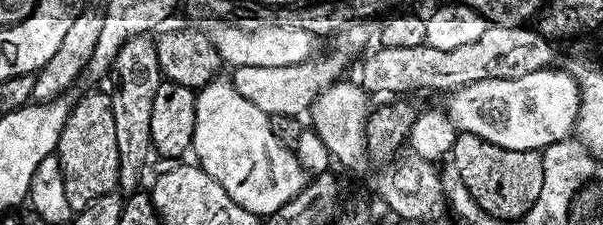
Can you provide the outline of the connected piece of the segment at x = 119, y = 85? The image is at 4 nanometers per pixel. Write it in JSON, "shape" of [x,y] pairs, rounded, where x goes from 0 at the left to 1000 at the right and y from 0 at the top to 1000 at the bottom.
{"shape":[[[249,151],[222,156],[207,182],[207,200],[201,200],[191,258],[189,333],[191,391],[182,391],[181,418],[187,467],[187,556],[194,587],[196,844],[214,871],[232,844],[231,791],[244,742],[244,702],[254,689],[247,520],[254,520],[254,431],[260,418],[260,378],[272,364],[257,182]]]}

